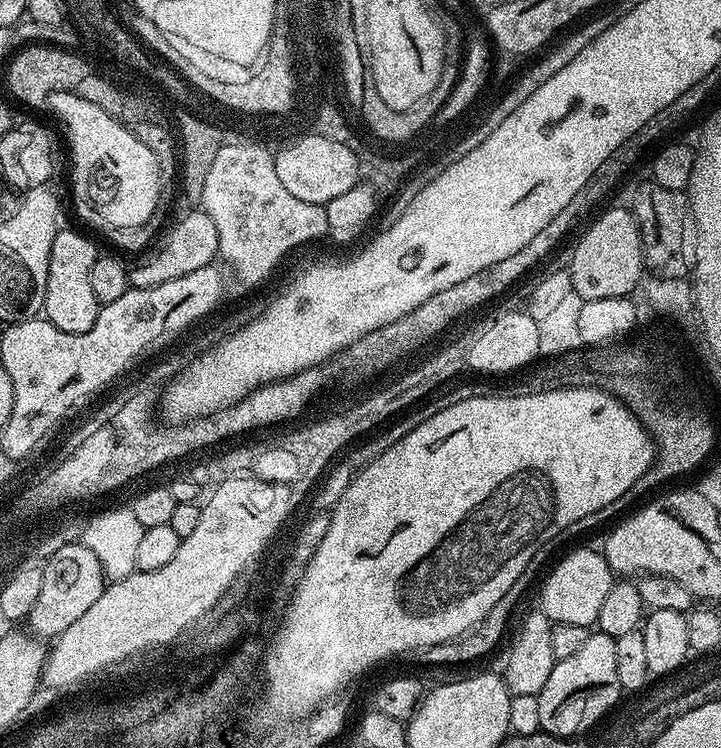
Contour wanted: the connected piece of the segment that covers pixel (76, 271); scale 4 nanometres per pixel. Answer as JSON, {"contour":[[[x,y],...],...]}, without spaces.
{"contour":[[[57,231],[54,246],[50,246],[50,270],[46,274],[43,315],[51,324],[58,326],[58,330],[66,330],[70,334],[82,334],[90,330],[90,326],[94,326],[102,307],[98,298],[94,298],[94,290],[90,286],[90,270],[94,266],[97,255],[98,249],[90,237],[83,236],[80,232]]]}

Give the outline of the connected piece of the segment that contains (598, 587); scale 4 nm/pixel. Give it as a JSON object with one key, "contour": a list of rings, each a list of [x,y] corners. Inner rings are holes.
{"contour":[[[576,548],[569,556],[562,556],[555,561],[557,564],[553,566],[552,573],[544,580],[539,607],[548,615],[549,620],[557,624],[588,628],[595,625],[598,610],[602,607],[606,594],[610,594],[614,573],[597,549],[595,552],[592,548]]]}

